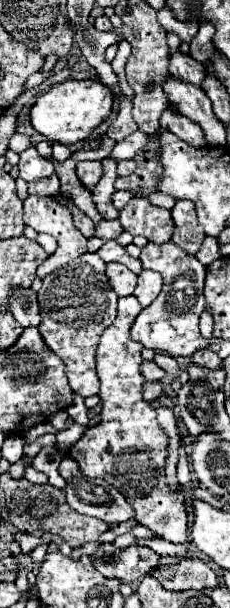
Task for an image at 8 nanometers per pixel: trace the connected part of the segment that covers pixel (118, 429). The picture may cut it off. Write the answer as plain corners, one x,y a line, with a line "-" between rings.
134,295
118,299
118,315
116,315
114,323
104,329
104,333
100,337
98,351
96,351
96,369
98,369
100,399
102,399
102,412
104,413
101,415
100,423
86,429
82,439
68,449
68,457
80,465
80,469
86,477
100,477
106,483
110,483
112,487
116,487
118,491
122,491
122,495
132,503
134,519
140,525
146,525
148,529
152,529
156,535
160,535
166,541
184,543
188,539
188,531
186,531
188,519
186,519
186,507
184,507
186,495
180,491
178,493
168,491
168,485
164,479
164,459
166,459
168,437
160,429
160,425
156,421
156,411
152,409
152,405
142,399
142,393
140,393
142,383
144,383
144,377
140,373
140,365
144,361
142,345
132,341
128,335
130,325
134,323
134,317
140,311
142,311
142,305
138,303
138,299

